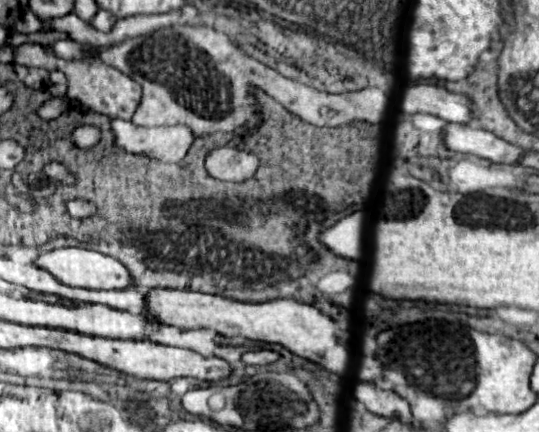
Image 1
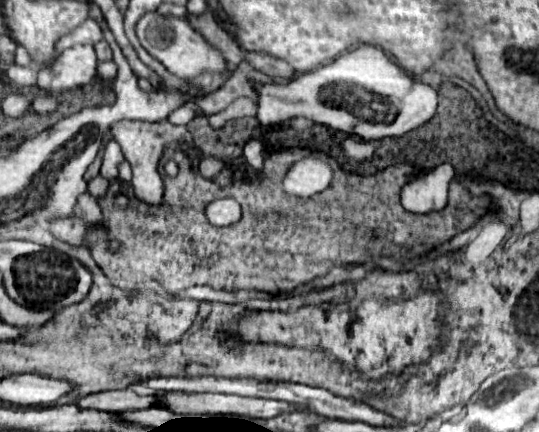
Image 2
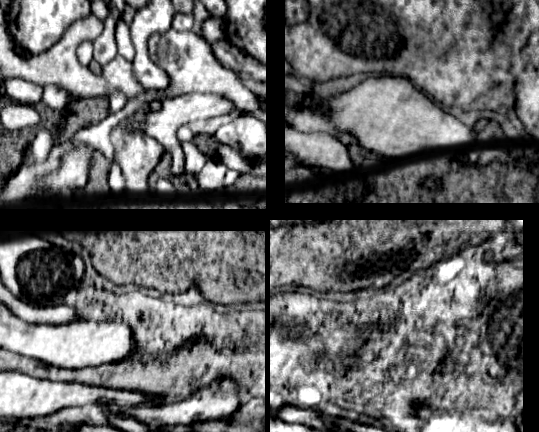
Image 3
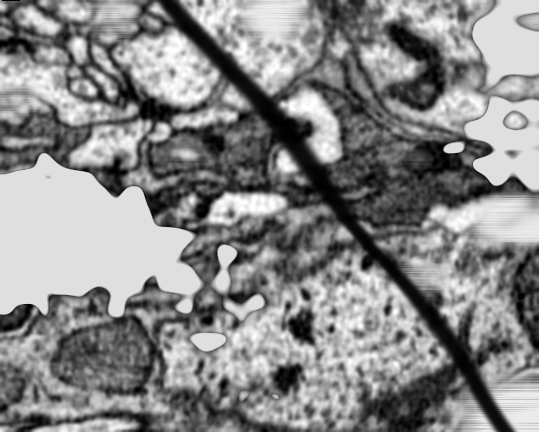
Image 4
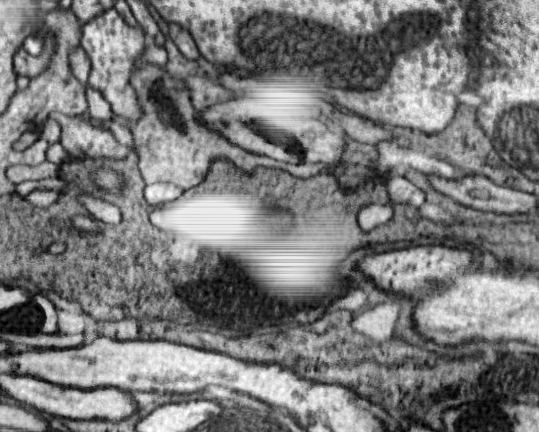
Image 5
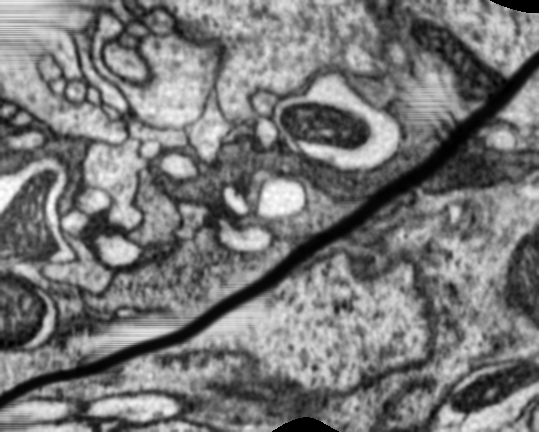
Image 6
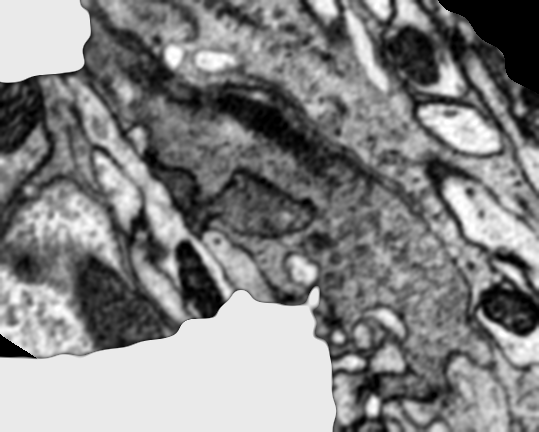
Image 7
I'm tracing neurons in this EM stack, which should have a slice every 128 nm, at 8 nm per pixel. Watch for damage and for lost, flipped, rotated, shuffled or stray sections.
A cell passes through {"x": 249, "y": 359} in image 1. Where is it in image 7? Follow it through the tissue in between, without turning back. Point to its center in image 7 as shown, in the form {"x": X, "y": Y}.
{"x": 462, "y": 127}

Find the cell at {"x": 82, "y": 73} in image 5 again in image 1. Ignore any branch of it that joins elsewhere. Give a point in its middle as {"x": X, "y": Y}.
{"x": 104, "y": 21}

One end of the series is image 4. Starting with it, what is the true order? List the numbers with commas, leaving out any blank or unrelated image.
4, 6, 2, 3, 7, 5, 1

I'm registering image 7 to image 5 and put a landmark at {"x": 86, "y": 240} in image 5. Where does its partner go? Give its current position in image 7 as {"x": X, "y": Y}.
{"x": 403, "y": 319}

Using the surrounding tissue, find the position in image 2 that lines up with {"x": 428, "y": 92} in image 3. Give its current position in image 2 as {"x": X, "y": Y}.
{"x": 408, "y": 66}

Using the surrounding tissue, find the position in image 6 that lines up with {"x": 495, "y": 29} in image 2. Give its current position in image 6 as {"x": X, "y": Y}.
{"x": 467, "y": 53}

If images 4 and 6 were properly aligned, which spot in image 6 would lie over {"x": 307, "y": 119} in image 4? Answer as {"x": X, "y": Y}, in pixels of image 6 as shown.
{"x": 336, "y": 113}

